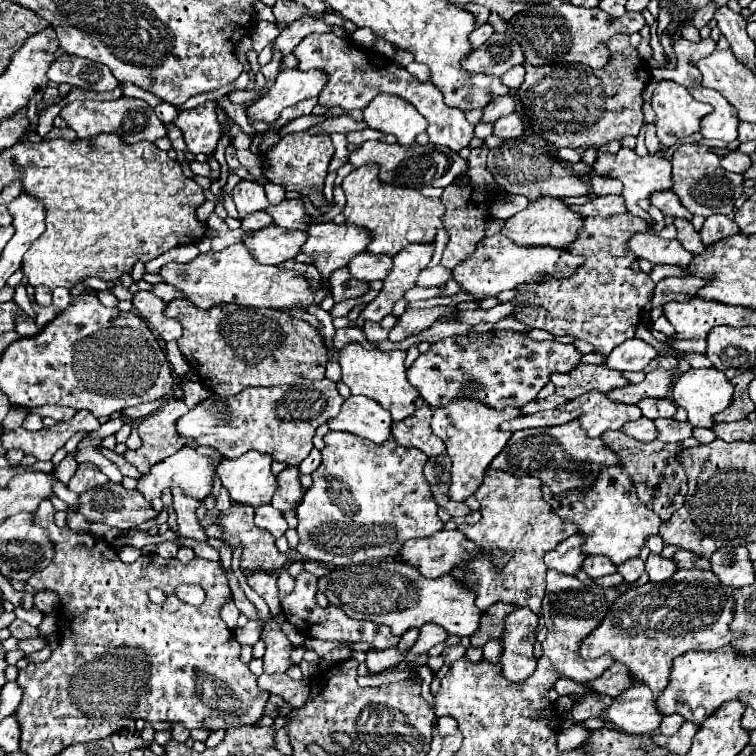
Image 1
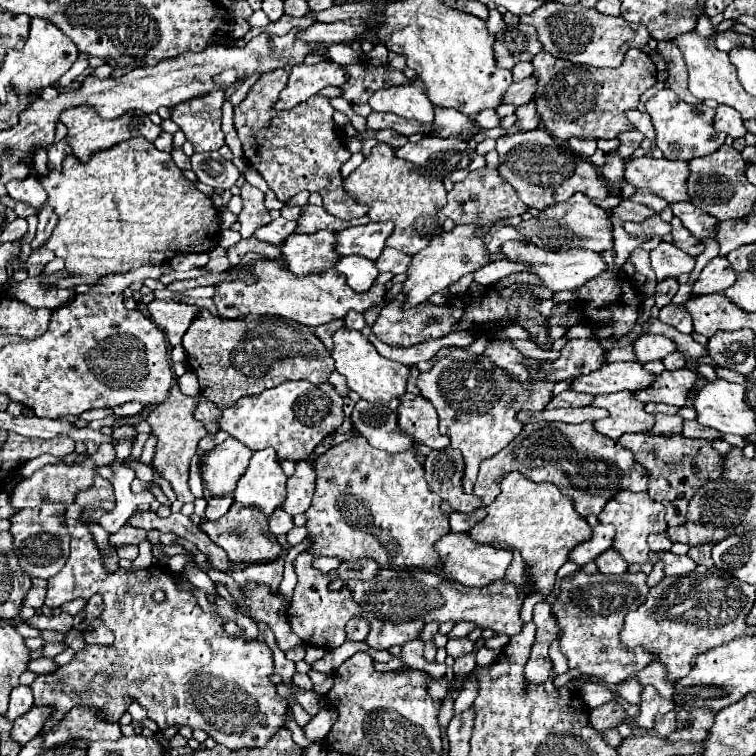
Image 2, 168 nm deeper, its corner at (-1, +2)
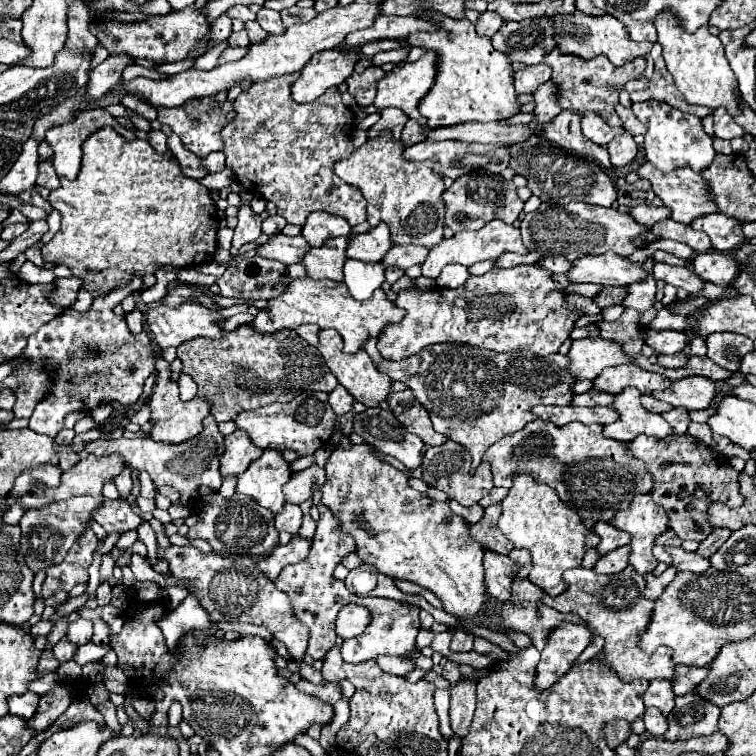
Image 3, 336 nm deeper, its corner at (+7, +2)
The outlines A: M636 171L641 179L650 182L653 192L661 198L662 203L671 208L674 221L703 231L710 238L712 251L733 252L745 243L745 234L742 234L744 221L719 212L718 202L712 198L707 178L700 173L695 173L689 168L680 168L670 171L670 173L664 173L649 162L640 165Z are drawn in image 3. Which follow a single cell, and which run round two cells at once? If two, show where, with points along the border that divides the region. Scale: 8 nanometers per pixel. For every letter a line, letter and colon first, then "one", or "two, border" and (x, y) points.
A: two, border (718, 212), (700, 216), (689, 224)

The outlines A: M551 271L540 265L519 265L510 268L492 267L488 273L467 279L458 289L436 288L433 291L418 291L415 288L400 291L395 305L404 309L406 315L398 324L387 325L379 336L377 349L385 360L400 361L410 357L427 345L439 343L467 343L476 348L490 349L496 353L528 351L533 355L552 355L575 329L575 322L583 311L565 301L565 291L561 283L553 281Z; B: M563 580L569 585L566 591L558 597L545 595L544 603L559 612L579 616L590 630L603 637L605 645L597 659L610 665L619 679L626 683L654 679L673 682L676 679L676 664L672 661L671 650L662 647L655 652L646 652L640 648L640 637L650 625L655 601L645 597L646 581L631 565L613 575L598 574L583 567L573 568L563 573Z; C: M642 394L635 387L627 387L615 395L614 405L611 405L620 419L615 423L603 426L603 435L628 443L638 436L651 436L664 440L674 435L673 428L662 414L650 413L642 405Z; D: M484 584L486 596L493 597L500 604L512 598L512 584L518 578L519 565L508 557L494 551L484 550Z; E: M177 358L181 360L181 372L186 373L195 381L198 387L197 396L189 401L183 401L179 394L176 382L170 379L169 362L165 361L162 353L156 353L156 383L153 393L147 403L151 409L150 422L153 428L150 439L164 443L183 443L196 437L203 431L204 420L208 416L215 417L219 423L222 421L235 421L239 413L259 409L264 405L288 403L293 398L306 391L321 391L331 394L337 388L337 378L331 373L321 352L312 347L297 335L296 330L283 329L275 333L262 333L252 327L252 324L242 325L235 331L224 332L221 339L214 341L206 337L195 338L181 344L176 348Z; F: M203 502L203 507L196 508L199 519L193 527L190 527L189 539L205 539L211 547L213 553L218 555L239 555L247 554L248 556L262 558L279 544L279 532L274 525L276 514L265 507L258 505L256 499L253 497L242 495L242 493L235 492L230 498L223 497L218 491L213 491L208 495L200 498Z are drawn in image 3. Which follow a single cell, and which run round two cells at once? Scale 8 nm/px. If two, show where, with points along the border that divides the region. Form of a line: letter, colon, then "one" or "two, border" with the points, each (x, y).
A: one
B: one
C: one
D: one
E: two, border (197, 396), (205, 397), (211, 402), (212, 415)
F: one

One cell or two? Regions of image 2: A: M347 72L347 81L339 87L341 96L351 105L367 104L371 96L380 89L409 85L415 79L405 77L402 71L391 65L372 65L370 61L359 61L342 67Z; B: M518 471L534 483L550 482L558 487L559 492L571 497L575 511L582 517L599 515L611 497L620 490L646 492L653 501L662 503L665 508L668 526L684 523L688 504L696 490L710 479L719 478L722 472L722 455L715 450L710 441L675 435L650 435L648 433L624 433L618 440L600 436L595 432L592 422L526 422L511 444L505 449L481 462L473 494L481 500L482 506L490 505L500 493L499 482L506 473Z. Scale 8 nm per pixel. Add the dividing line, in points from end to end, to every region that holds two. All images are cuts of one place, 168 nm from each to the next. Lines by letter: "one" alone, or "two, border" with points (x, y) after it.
A: one
B: two, border (618, 439), (645, 469), (647, 476), (646, 491)

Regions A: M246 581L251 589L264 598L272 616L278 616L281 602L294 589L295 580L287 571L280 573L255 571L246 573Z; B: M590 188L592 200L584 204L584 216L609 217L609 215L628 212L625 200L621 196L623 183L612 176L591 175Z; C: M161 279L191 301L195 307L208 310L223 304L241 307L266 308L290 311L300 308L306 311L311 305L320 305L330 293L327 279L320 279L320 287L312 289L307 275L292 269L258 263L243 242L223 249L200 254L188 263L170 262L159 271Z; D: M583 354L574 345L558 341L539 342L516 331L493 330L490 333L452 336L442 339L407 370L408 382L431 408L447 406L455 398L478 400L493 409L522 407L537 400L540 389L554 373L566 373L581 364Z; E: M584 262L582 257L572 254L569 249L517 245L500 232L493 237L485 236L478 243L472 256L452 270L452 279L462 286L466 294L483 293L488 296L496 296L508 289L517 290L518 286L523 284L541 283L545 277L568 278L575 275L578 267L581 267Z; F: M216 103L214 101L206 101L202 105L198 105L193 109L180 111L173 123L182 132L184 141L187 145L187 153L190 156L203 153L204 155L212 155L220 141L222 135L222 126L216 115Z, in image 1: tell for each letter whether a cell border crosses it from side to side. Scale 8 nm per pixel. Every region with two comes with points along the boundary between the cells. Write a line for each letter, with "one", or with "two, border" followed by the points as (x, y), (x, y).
A: two, border (279, 573), (276, 579), (276, 586), (278, 598), (281, 601)
B: two, border (620, 195), (606, 194), (592, 197)
C: one
D: one
E: one
F: one

